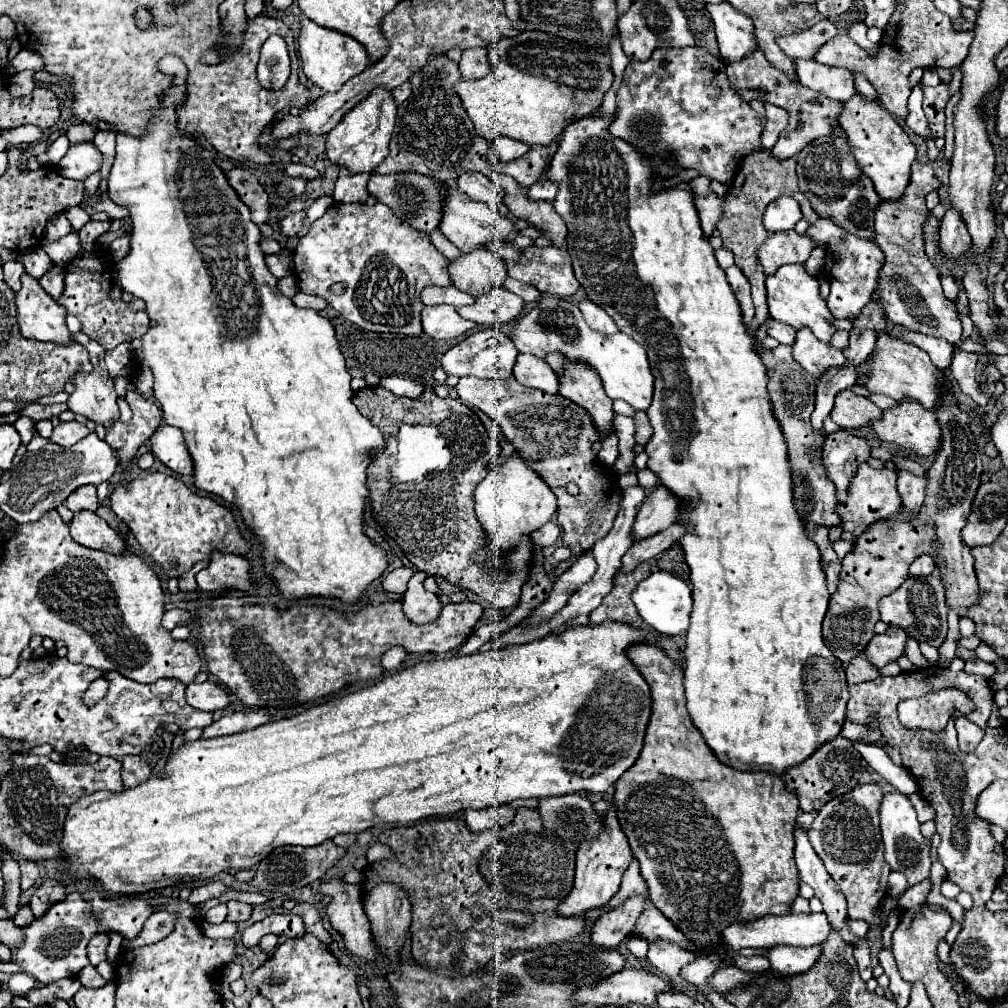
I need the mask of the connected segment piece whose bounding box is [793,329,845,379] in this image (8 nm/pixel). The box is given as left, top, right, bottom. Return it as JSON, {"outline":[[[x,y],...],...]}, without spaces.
{"outline":[[[811,329],[797,331],[797,341],[793,345],[793,357],[815,379],[819,379],[831,367],[843,367],[845,365],[843,353],[839,349],[835,349],[835,347],[823,345],[811,333]]]}

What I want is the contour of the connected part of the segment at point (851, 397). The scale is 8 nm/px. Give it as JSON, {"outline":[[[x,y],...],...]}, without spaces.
{"outline":[[[845,389],[835,397],[835,407],[831,411],[831,419],[839,429],[861,429],[871,421],[881,419],[881,415],[883,411],[875,403],[855,395],[851,389]]]}

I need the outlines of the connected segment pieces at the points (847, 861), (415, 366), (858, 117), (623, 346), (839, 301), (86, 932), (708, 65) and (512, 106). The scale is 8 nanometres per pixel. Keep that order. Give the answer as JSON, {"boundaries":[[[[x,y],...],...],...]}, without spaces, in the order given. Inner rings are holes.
{"boundaries":[[[[859,785],[845,797],[837,797],[825,805],[815,817],[811,829],[807,831],[809,843],[815,853],[825,863],[825,869],[839,885],[847,899],[849,917],[865,919],[869,925],[879,923],[879,905],[887,897],[887,877],[891,867],[883,859],[881,831],[877,809],[881,805],[883,791],[879,785]]],[[[333,317],[331,319],[341,353],[347,359],[347,369],[353,377],[365,377],[367,373],[375,373],[379,377],[405,377],[413,379],[425,385],[433,385],[433,371],[441,365],[441,357],[445,351],[449,351],[453,345],[459,343],[459,339],[453,341],[437,341],[429,335],[417,335],[417,337],[403,337],[403,335],[387,335],[387,333],[367,333],[357,329],[353,323],[345,321],[343,317]]],[[[859,95],[843,103],[843,113],[839,117],[843,131],[847,133],[849,151],[857,161],[859,169],[873,181],[877,195],[883,201],[899,201],[909,185],[911,165],[917,159],[917,149],[911,143],[903,127],[893,119],[893,115],[875,101],[865,101]]],[[[543,295],[515,323],[511,331],[511,339],[517,345],[519,353],[545,357],[549,351],[561,351],[571,361],[583,361],[591,365],[599,373],[603,381],[603,389],[611,399],[621,399],[637,411],[647,411],[651,405],[653,375],[649,369],[645,349],[625,333],[615,333],[613,337],[601,337],[599,333],[593,333],[585,325],[579,307],[567,299],[559,299],[559,297],[555,299]]],[[[817,219],[813,225],[809,225],[807,235],[815,241],[815,245],[827,245],[825,249],[825,277],[831,285],[831,293],[827,297],[827,305],[831,313],[837,319],[855,319],[857,313],[873,299],[873,293],[877,289],[879,269],[885,261],[881,249],[877,243],[853,237],[851,233],[845,233],[845,229],[833,225],[829,219]]],[[[79,893],[67,895],[65,901],[53,905],[45,917],[35,919],[33,925],[23,927],[25,933],[25,945],[21,949],[13,951],[13,963],[17,963],[25,973],[33,975],[39,983],[49,985],[65,977],[77,977],[79,971],[89,965],[87,959],[87,943],[93,935],[103,933],[105,929],[99,925],[97,917],[93,915],[93,909]]],[[[703,47],[655,49],[649,61],[631,61],[617,89],[617,111],[609,125],[609,133],[627,141],[643,157],[653,157],[659,161],[661,165],[653,169],[653,177],[659,181],[669,179],[683,169],[695,169],[707,179],[729,183],[741,159],[763,151],[761,133],[765,131],[767,121],[765,117],[757,115],[747,101],[741,99],[739,91],[729,83],[725,67],[727,63],[723,59],[713,57]]],[[[523,31],[517,37],[505,37],[497,45],[487,47],[487,53],[491,61],[491,73],[477,81],[461,79],[455,85],[477,135],[485,137],[487,141],[505,135],[527,145],[551,145],[563,133],[563,127],[577,121],[577,117],[595,113],[601,107],[603,95],[611,89],[611,83],[615,79],[611,71],[611,57],[605,49],[585,47],[581,43],[565,41],[543,31]]]]}

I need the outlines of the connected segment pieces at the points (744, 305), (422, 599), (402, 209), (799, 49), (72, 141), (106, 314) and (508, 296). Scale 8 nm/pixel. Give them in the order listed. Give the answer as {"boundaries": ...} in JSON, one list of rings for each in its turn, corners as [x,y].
{"boundaries":[[[[731,265],[729,269],[725,269],[727,281],[731,285],[731,291],[735,293],[739,307],[741,307],[741,315],[743,315],[743,323],[749,323],[753,319],[753,303],[751,303],[751,295],[749,295],[749,281],[747,277],[741,273],[741,269],[737,269],[735,265]]],[[[415,571],[415,575],[409,579],[409,589],[403,599],[405,615],[417,625],[437,621],[441,615],[441,609],[443,609],[443,603],[439,601],[439,597],[435,593],[425,591],[425,587],[423,587],[425,577],[427,575],[423,571]]],[[[373,173],[367,185],[369,193],[375,195],[379,203],[385,203],[393,209],[395,217],[399,217],[409,227],[431,235],[435,229],[439,229],[441,223],[441,211],[445,203],[445,187],[441,187],[441,181],[435,177],[427,177],[421,173],[389,173],[389,175],[377,175]]],[[[825,19],[813,25],[813,29],[805,29],[795,35],[777,37],[779,47],[791,57],[791,59],[813,59],[819,47],[823,47],[829,39],[833,39],[837,33],[833,21]]],[[[73,123],[69,129],[67,129],[67,137],[69,137],[69,145],[79,145],[79,143],[87,143],[87,141],[93,141],[97,133],[97,127],[89,125],[89,123]]],[[[89,221],[81,231],[81,249],[73,263],[65,269],[65,291],[57,299],[71,315],[75,315],[83,323],[83,333],[87,333],[91,339],[101,343],[105,349],[115,349],[119,343],[139,339],[147,333],[149,329],[149,317],[145,310],[132,311],[129,303],[121,299],[111,299],[109,293],[115,285],[113,273],[115,265],[111,265],[109,257],[103,257],[101,247],[97,247],[97,237],[109,231],[111,223],[101,223],[101,221]]],[[[501,287],[489,293],[483,293],[469,307],[457,307],[457,313],[463,319],[491,327],[491,325],[503,325],[503,323],[515,321],[523,313],[523,307],[525,303],[519,295],[509,293],[505,287]]]]}

